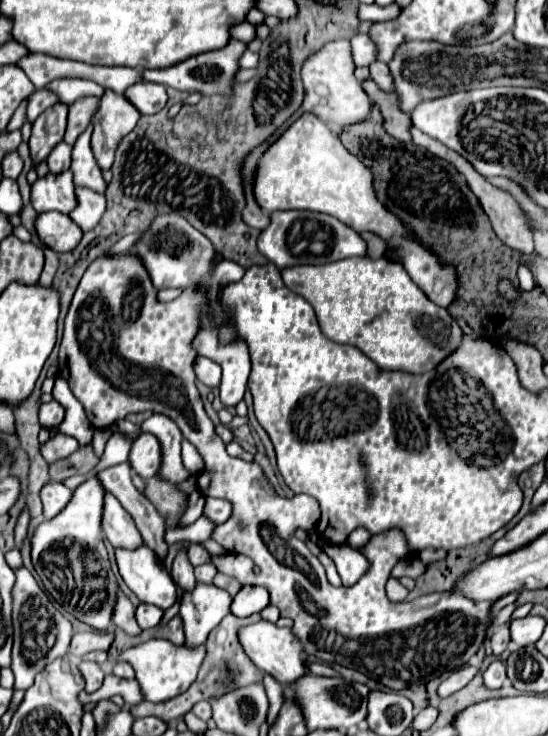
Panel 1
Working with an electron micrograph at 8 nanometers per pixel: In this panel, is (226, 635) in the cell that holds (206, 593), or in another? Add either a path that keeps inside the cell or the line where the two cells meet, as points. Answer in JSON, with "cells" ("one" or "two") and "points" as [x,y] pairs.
{"cells":"two","points":[[205,644],[212,630],[215,630],[216,626],[219,626],[220,622],[231,613]]}

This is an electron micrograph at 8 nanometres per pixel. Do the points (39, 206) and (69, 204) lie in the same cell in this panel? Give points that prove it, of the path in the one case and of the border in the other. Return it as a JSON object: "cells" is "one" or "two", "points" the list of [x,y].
{"cells":"one","points":[[61,206]]}

